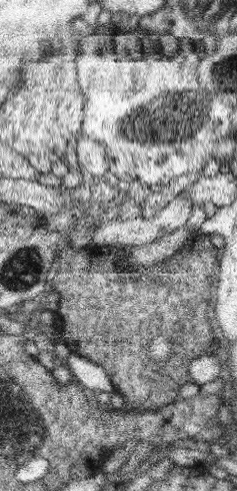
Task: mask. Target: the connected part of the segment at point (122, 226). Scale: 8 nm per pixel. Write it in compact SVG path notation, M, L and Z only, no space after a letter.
M178 196L150 218L113 218L102 223L93 234L97 246L121 245L126 247L148 244L185 224L193 208L186 197Z

